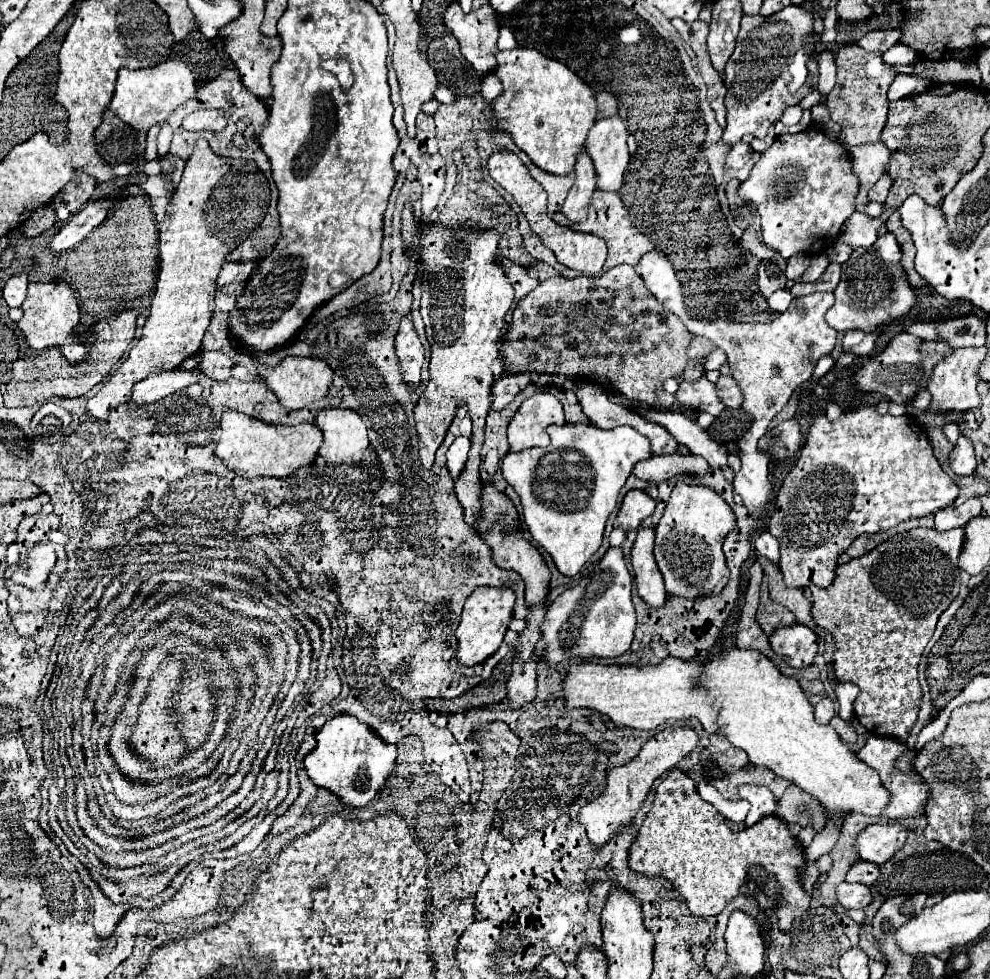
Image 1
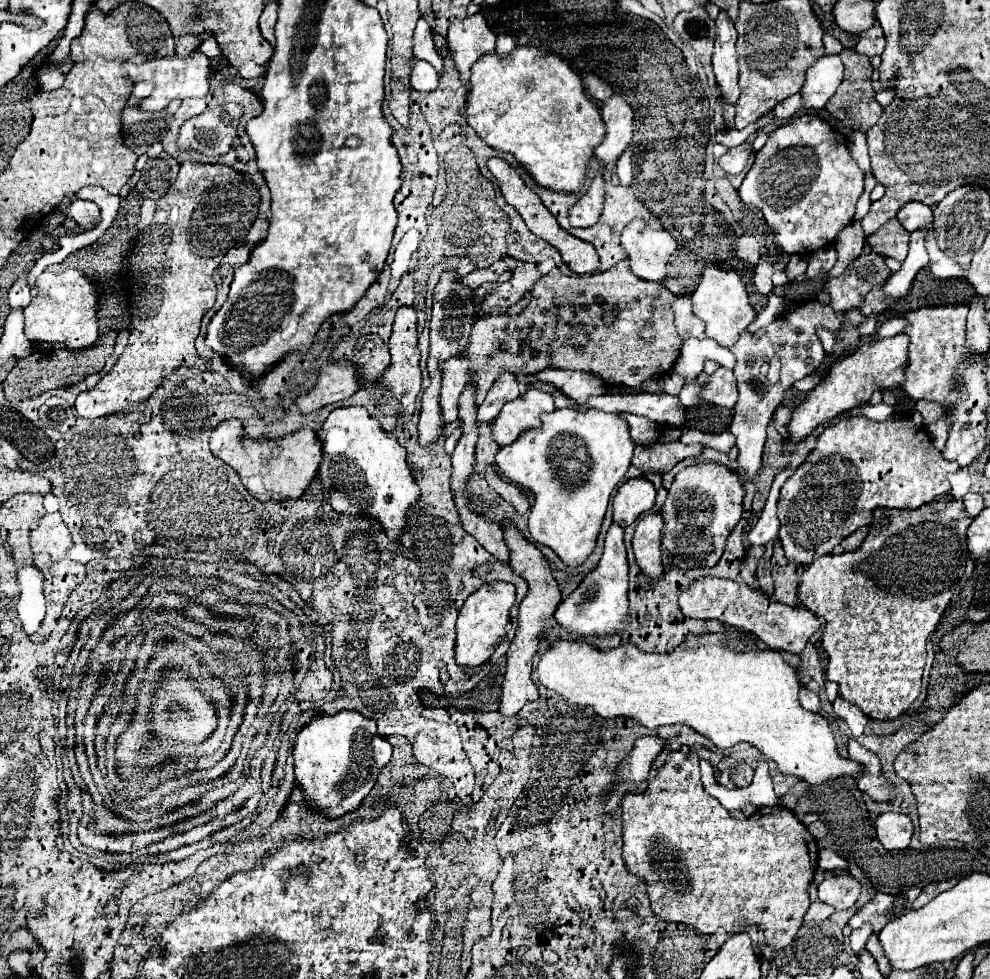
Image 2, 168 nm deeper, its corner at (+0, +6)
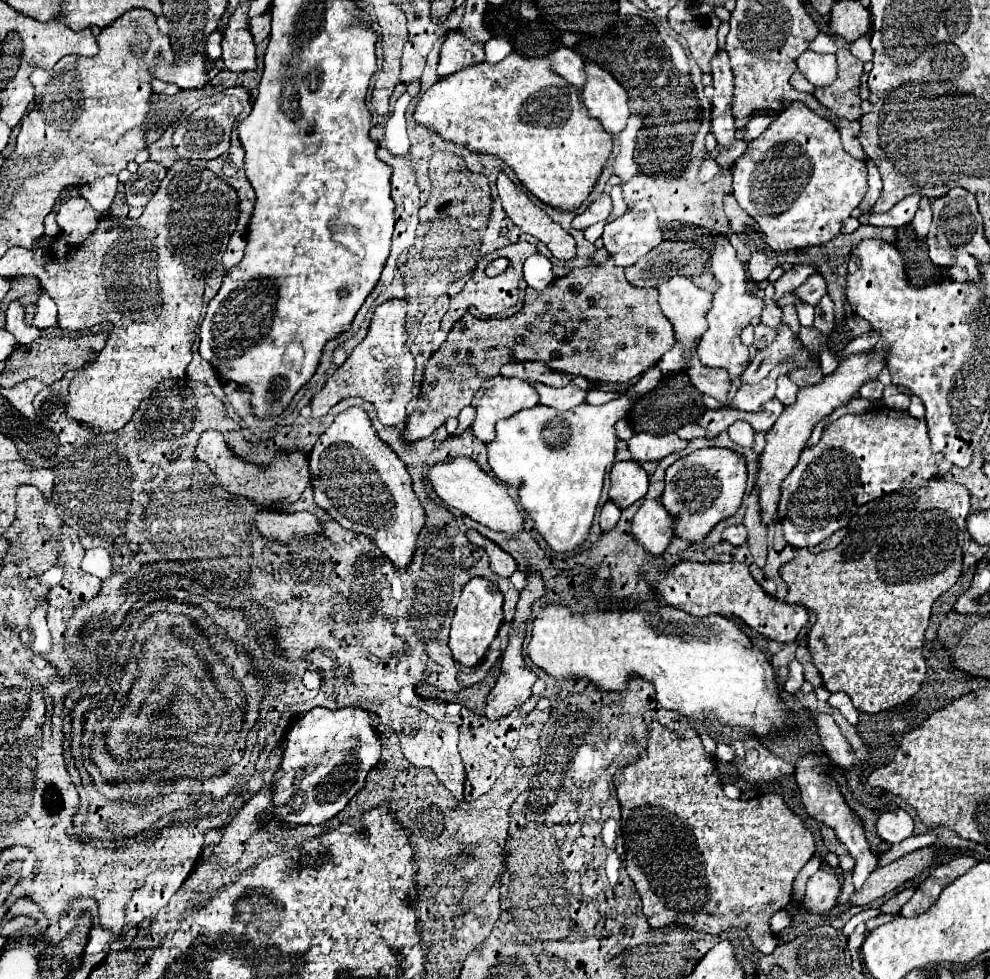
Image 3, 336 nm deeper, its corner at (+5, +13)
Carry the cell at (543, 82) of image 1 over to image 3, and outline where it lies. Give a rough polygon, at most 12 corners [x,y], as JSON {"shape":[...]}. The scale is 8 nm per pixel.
{"shape":[[548,59],[440,79],[414,119],[558,211],[614,137]]}

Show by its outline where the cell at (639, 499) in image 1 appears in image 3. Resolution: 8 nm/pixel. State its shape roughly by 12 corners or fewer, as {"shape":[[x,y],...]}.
{"shape":[[636,461],[614,463],[610,499],[626,509],[648,491]]}

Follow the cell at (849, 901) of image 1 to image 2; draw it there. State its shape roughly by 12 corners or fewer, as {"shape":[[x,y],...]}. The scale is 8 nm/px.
{"shape":[[851,874],[825,876],[819,900],[849,910],[861,894]]}

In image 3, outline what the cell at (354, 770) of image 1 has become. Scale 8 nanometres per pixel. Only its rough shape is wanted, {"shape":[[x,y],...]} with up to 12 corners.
{"shape":[[358,707],[308,711],[286,735],[270,819],[338,815],[380,761]]}

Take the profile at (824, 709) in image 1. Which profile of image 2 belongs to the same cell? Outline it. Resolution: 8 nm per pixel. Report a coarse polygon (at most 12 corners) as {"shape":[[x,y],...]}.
{"shape":[[801,688],[799,698],[805,710],[821,710],[819,694]]}

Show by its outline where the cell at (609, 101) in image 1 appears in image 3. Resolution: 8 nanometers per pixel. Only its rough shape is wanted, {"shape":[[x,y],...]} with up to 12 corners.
{"shape":[[568,47],[548,55],[552,71],[584,85],[584,61]]}

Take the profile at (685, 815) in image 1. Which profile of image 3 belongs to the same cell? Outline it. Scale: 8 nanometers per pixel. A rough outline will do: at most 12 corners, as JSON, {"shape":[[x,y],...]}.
{"shape":[[694,729],[616,771],[652,929],[778,937],[812,833]]}

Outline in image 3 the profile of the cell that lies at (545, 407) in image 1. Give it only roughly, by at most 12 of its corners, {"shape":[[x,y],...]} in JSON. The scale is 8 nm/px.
{"shape":[[490,377],[472,399],[472,433],[494,439],[496,421],[534,405],[528,381]]}

